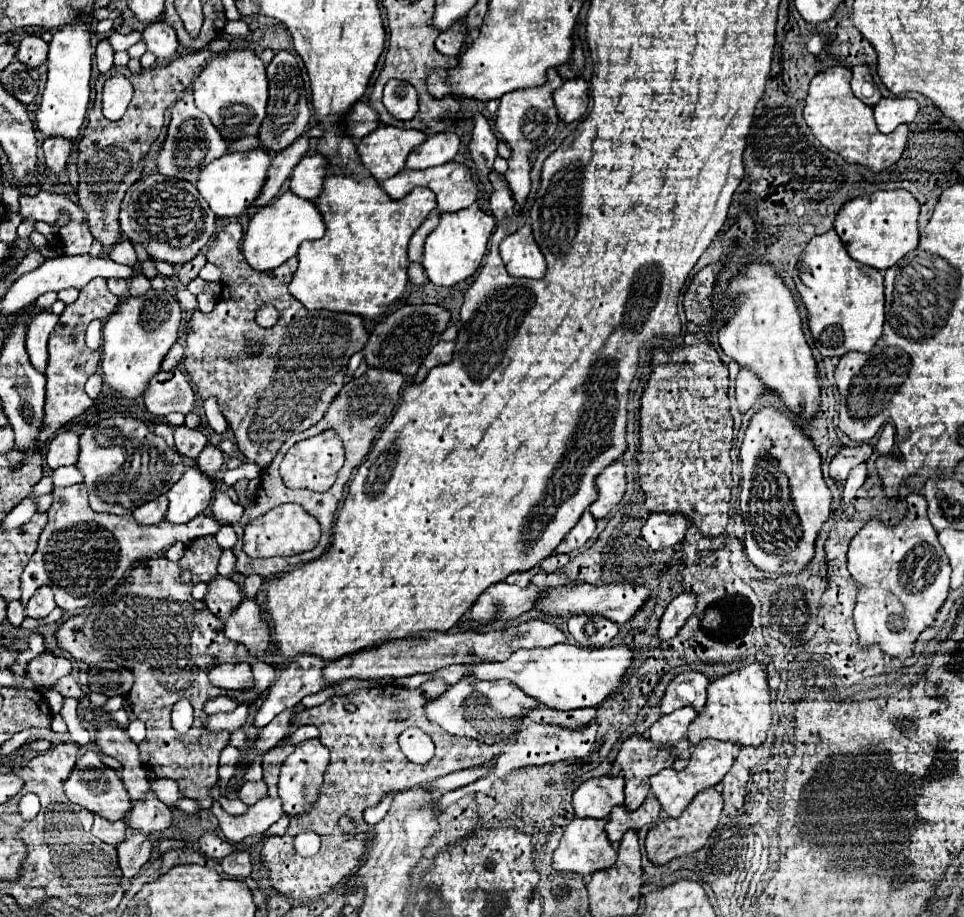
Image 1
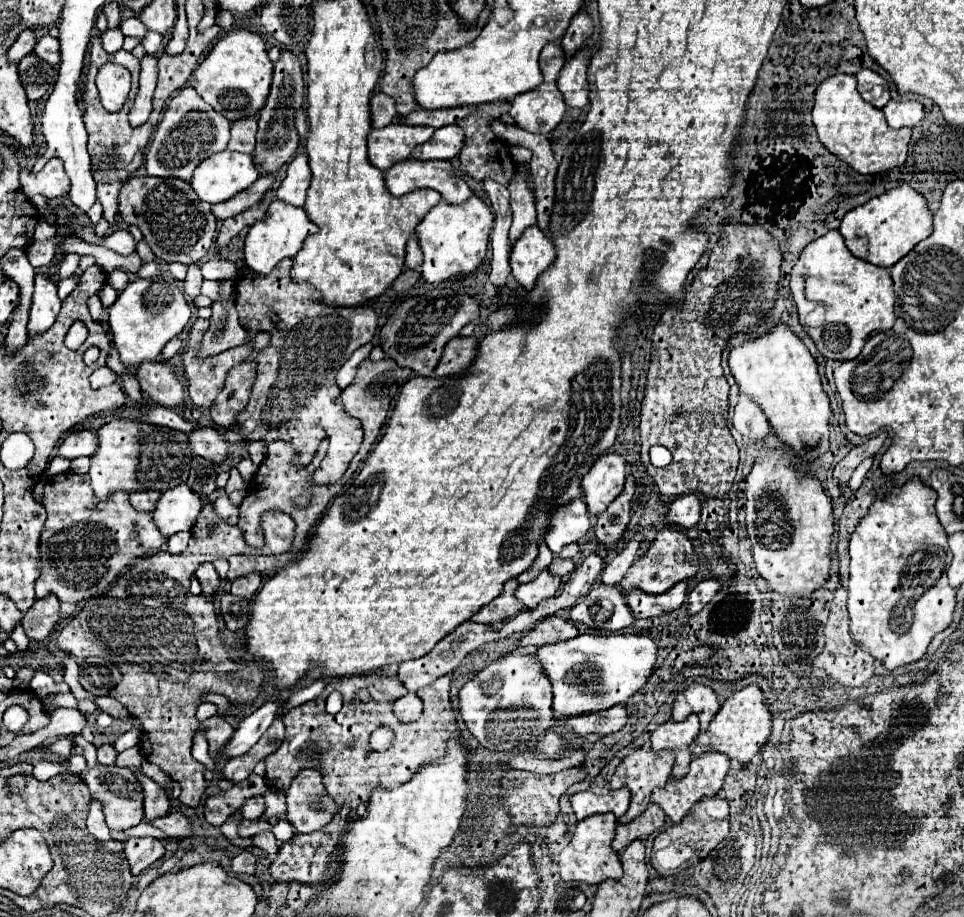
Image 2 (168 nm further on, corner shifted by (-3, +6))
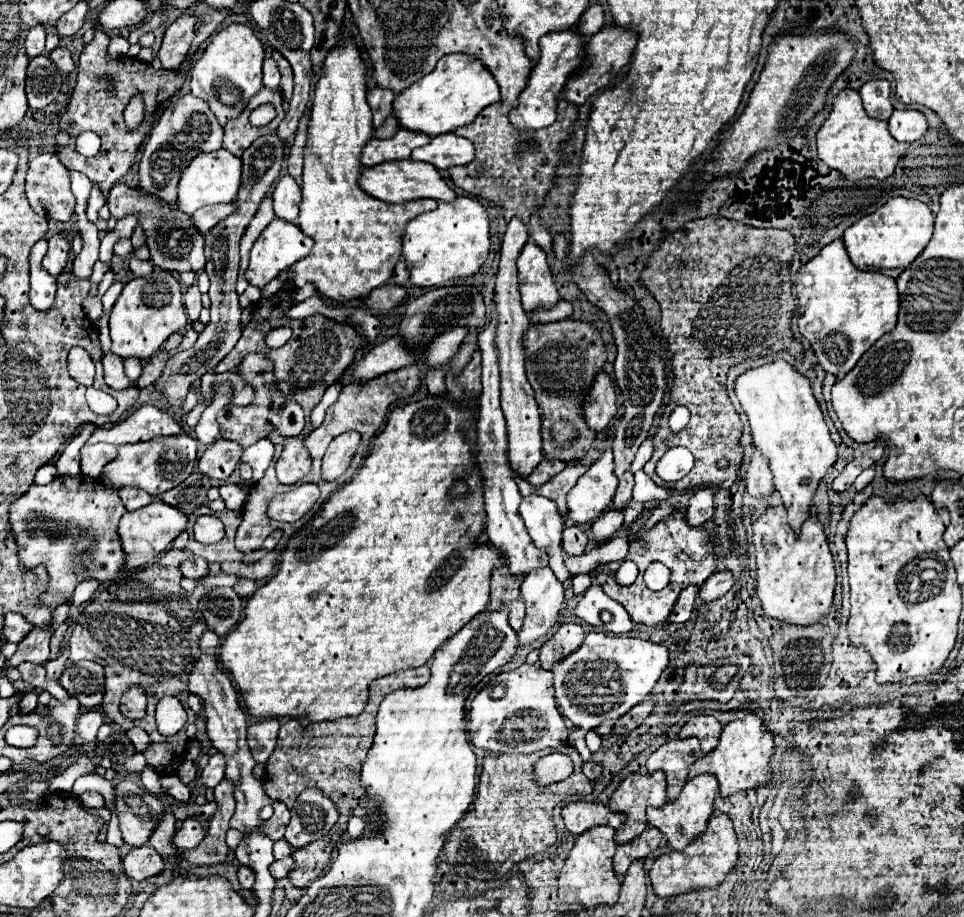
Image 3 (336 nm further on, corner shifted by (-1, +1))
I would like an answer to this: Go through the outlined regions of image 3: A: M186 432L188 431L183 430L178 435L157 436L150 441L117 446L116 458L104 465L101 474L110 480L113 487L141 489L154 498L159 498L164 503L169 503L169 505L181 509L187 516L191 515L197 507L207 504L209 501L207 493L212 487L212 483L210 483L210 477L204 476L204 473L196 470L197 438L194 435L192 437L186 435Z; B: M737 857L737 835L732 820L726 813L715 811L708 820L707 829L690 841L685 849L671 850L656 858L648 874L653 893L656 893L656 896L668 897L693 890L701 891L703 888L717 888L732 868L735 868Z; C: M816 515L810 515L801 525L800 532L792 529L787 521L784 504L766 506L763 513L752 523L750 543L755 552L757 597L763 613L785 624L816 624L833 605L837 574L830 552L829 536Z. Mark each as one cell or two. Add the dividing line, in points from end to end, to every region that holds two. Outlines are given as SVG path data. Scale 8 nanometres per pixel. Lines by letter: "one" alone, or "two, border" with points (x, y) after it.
A: two, border (196, 470), (175, 487), (164, 491), (159, 497)
B: one
C: one

